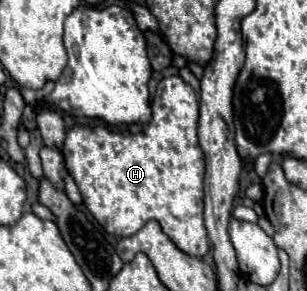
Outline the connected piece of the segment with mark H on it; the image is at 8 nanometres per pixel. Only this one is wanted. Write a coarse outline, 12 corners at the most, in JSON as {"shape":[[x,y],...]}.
{"shape":[[163,77],[139,135],[67,131],[63,157],[113,237],[147,221],[205,257],[199,99]]}

